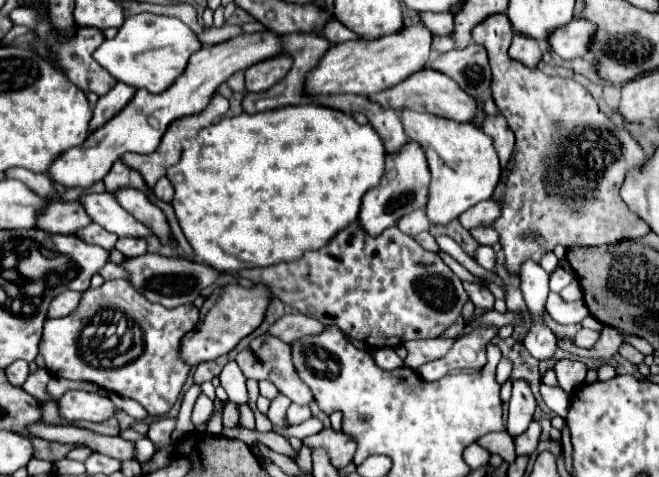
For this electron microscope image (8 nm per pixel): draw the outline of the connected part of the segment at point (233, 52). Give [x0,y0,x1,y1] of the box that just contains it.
[48,32,282,188]

